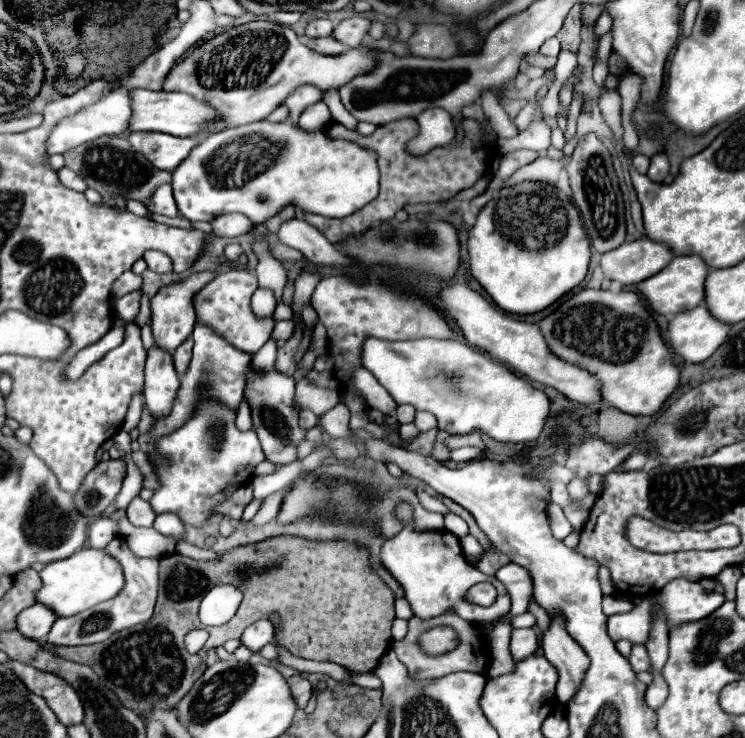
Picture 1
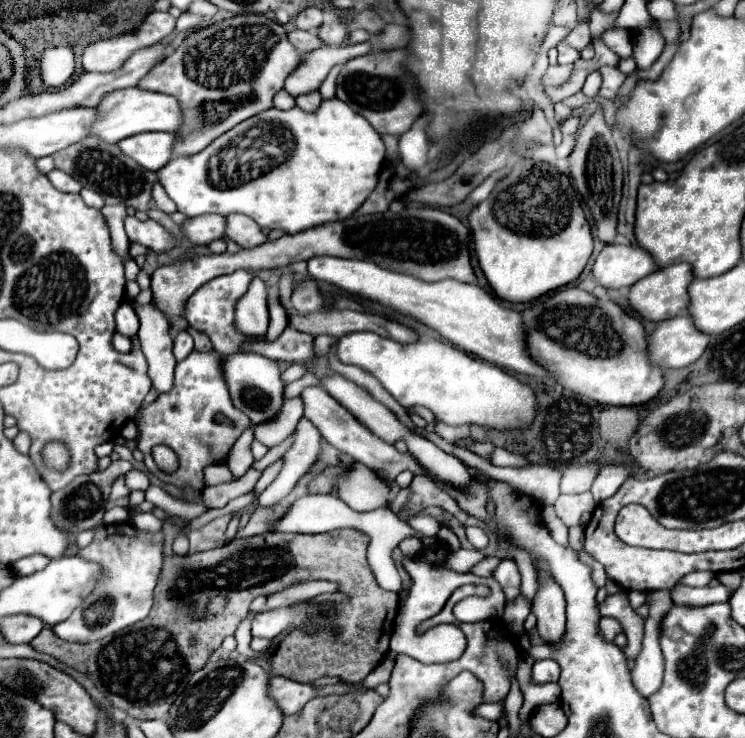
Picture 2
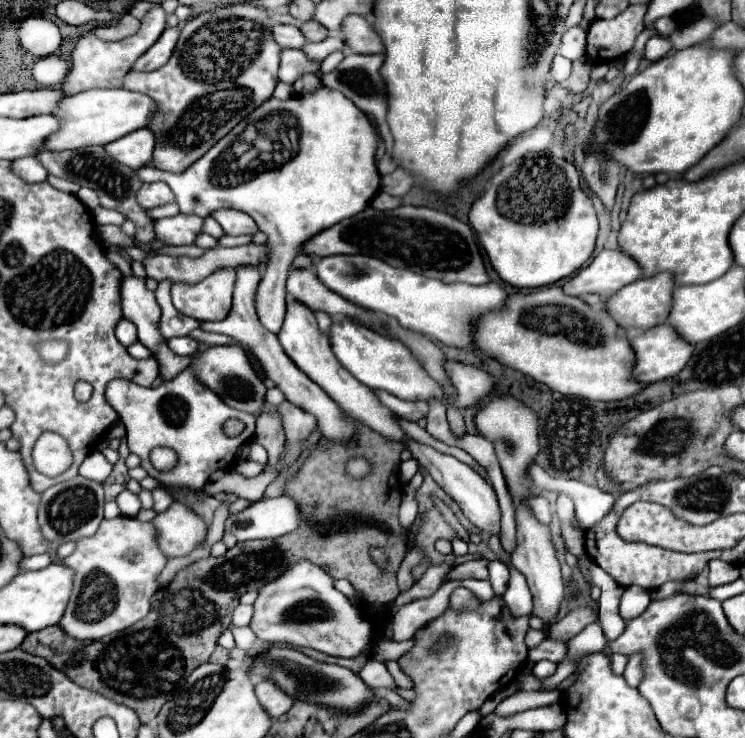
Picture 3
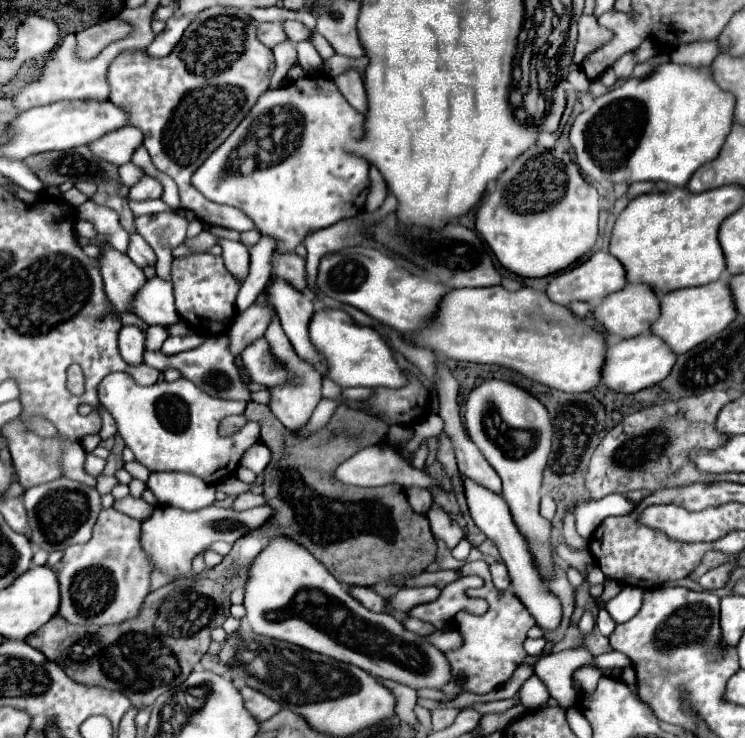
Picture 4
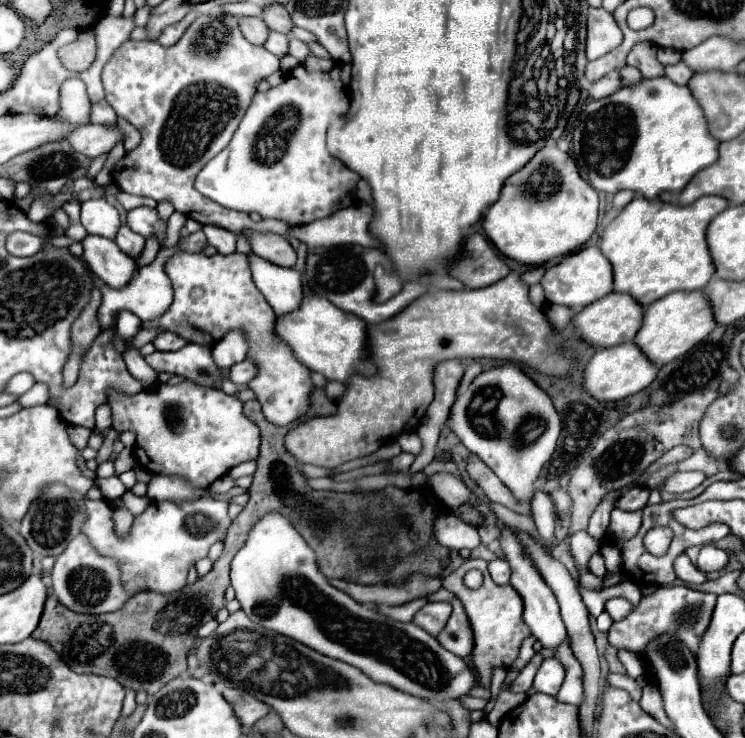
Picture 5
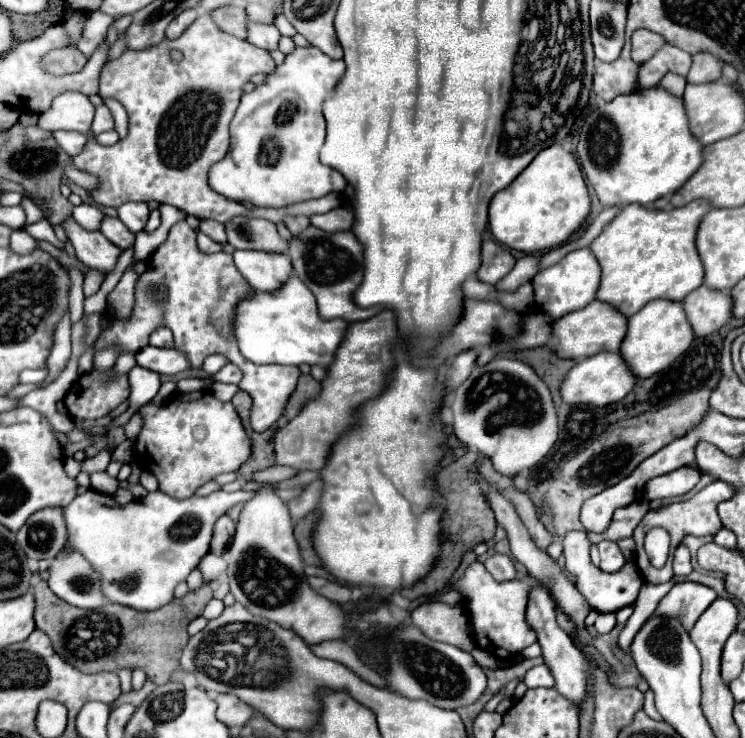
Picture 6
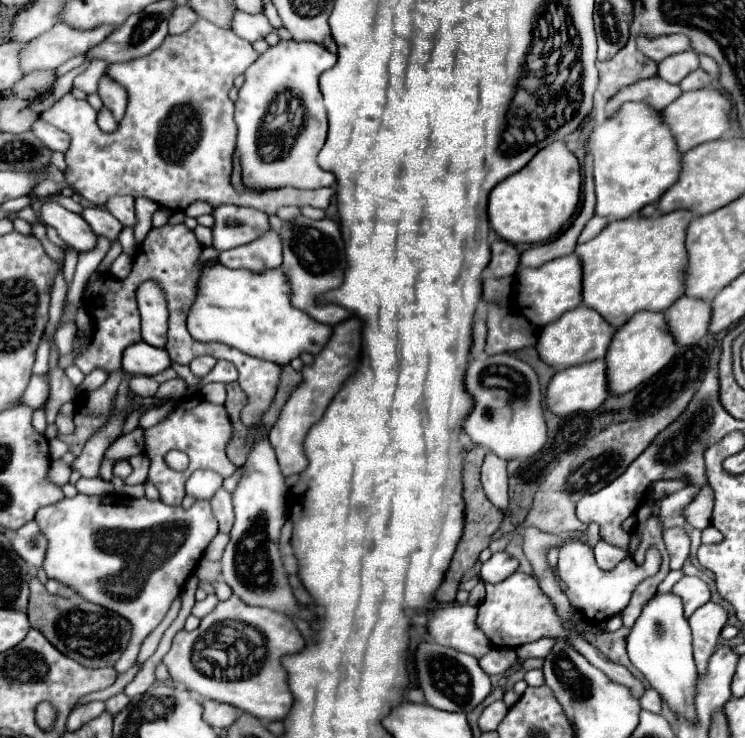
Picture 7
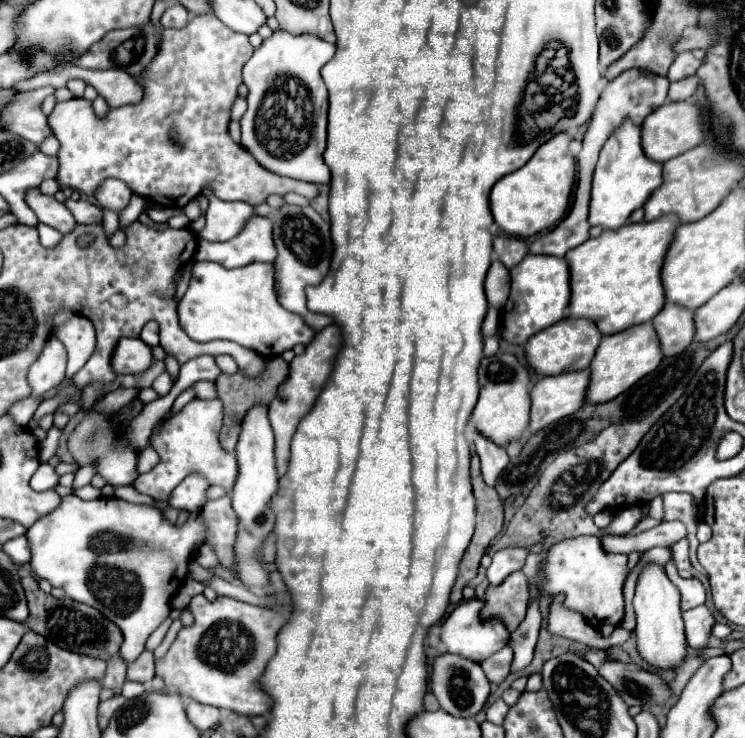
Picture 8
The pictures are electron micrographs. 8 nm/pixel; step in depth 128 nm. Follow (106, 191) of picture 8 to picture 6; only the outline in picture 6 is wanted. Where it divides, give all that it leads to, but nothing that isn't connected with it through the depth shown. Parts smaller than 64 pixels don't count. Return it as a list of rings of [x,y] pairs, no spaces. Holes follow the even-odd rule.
[[[126,202],[118,208],[118,218],[128,226],[130,232],[140,232],[144,230],[146,222],[150,216],[150,208],[144,202]]]

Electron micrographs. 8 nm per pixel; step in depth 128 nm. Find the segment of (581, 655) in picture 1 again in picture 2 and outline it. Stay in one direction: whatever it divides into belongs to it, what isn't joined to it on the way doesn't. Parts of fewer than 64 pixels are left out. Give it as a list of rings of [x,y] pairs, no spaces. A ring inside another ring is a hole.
[[[544,572],[538,576],[538,594],[534,598],[534,604],[532,604],[532,612],[536,614],[538,618],[538,634],[540,638],[546,642],[546,644],[560,644],[560,640],[564,638],[564,628],[566,628],[566,600],[564,600],[564,594],[560,590],[558,584],[552,584],[552,578],[546,576]]]

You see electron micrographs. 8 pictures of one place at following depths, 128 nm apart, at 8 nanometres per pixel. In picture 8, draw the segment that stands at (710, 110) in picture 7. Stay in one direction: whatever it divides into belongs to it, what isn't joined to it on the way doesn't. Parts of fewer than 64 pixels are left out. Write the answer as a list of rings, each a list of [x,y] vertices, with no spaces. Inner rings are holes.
[[[668,102],[656,108],[642,124],[642,148],[648,158],[656,162],[666,162],[674,156],[684,154],[686,150],[698,146],[704,138],[702,122],[700,122],[702,108],[696,102]]]

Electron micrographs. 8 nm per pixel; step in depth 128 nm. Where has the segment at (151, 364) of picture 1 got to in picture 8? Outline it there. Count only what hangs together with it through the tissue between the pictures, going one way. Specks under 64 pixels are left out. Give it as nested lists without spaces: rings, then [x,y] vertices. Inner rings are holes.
[[[30,190],[26,194],[26,204],[36,212],[36,216],[42,224],[56,228],[62,234],[72,232],[78,224],[74,220],[72,212],[68,212],[68,208],[64,204],[60,204],[54,196],[40,194],[40,190]]]

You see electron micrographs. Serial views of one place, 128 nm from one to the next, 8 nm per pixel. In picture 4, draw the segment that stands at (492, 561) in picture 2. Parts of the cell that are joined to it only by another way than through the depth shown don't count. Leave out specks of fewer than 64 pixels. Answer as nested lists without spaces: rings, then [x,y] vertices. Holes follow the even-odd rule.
[[[438,570],[438,572],[422,572],[412,580],[406,580],[406,586],[436,586],[444,588],[460,576],[458,570]]]

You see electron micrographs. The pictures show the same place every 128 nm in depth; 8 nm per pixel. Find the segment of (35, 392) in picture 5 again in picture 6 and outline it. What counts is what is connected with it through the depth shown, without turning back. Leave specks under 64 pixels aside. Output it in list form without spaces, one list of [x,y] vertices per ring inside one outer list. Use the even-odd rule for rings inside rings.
[[[64,314],[62,322],[58,324],[54,340],[56,340],[56,344],[54,344],[54,350],[48,358],[48,376],[38,388],[44,388],[50,382],[54,382],[58,378],[58,374],[66,368],[68,360],[70,360],[70,350],[72,348],[70,348],[70,316],[68,314]]]

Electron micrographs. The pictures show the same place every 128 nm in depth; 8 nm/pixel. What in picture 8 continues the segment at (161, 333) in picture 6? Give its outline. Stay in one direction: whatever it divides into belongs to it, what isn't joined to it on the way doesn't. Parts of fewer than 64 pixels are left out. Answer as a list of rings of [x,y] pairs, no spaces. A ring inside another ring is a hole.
[[[146,322],[146,326],[142,328],[140,338],[148,344],[148,346],[158,346],[160,338],[158,338],[158,322]]]

